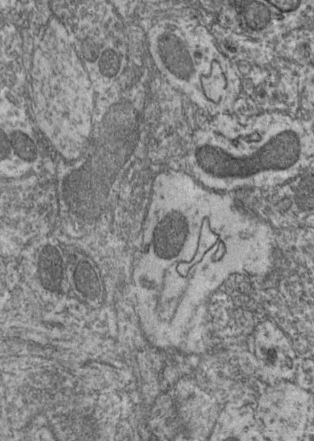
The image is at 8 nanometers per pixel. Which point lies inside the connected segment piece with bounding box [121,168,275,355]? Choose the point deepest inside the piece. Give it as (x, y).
(192, 239)

